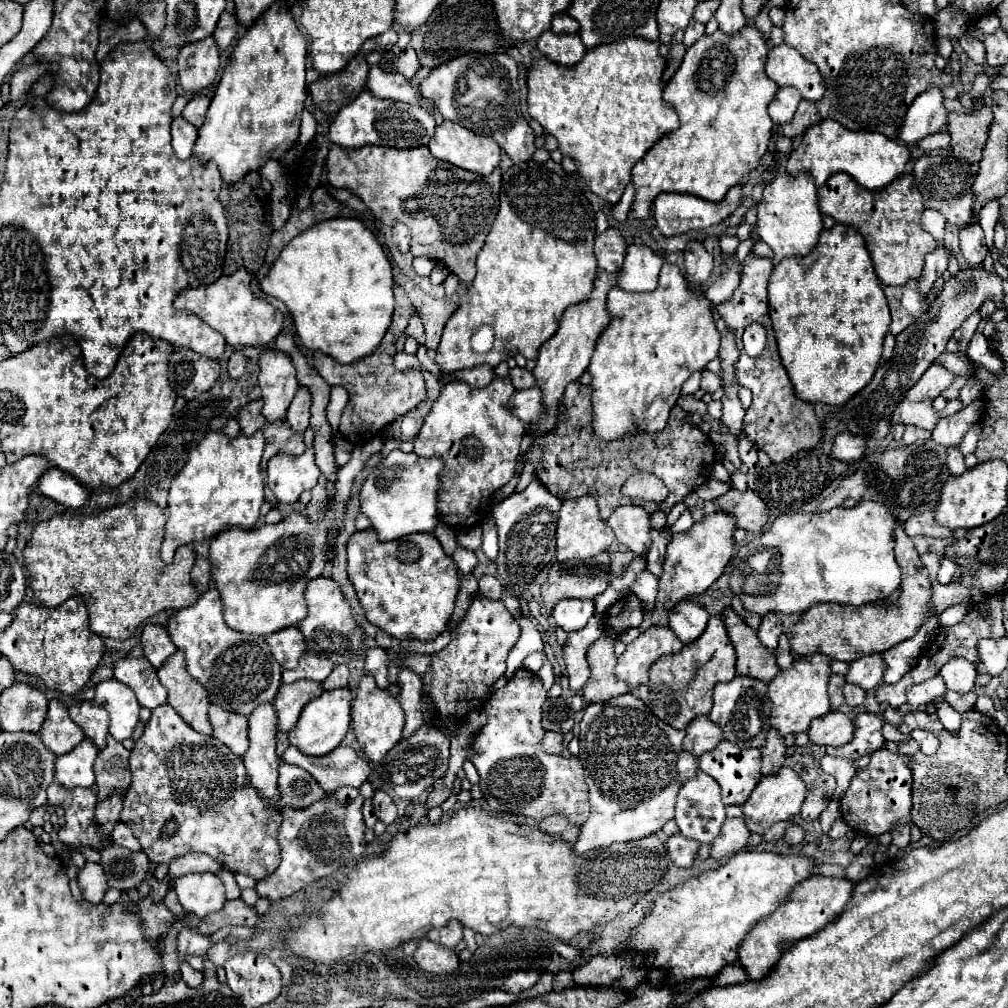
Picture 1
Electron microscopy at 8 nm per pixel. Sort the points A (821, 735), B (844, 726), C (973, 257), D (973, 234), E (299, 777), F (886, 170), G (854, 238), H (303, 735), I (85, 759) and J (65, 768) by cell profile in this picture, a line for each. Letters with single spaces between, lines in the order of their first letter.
A B
C D
E
F
G
H
I J

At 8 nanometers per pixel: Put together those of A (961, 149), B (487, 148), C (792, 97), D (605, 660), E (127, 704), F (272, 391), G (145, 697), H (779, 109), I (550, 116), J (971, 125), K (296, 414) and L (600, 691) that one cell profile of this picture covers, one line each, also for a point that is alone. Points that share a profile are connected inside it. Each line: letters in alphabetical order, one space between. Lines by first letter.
A J
B
C H
D L
E
F
G
I
K

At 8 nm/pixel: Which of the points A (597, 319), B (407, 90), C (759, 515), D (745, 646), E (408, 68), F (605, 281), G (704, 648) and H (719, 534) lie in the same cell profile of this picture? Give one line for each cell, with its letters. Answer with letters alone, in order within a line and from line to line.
A F
B
C
D
E
G
H

